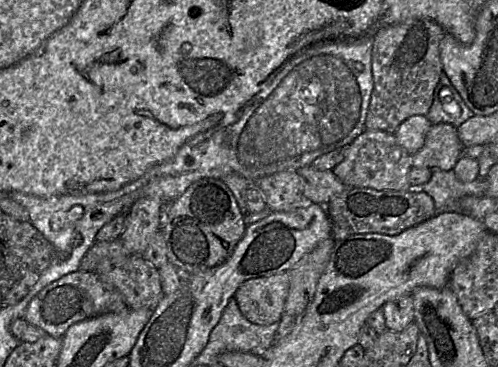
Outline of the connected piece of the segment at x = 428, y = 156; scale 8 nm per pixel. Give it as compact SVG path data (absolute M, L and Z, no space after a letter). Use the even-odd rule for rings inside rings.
M451 124L432 125L422 148L412 155L412 165L416 168L452 170L465 151L457 128Z

